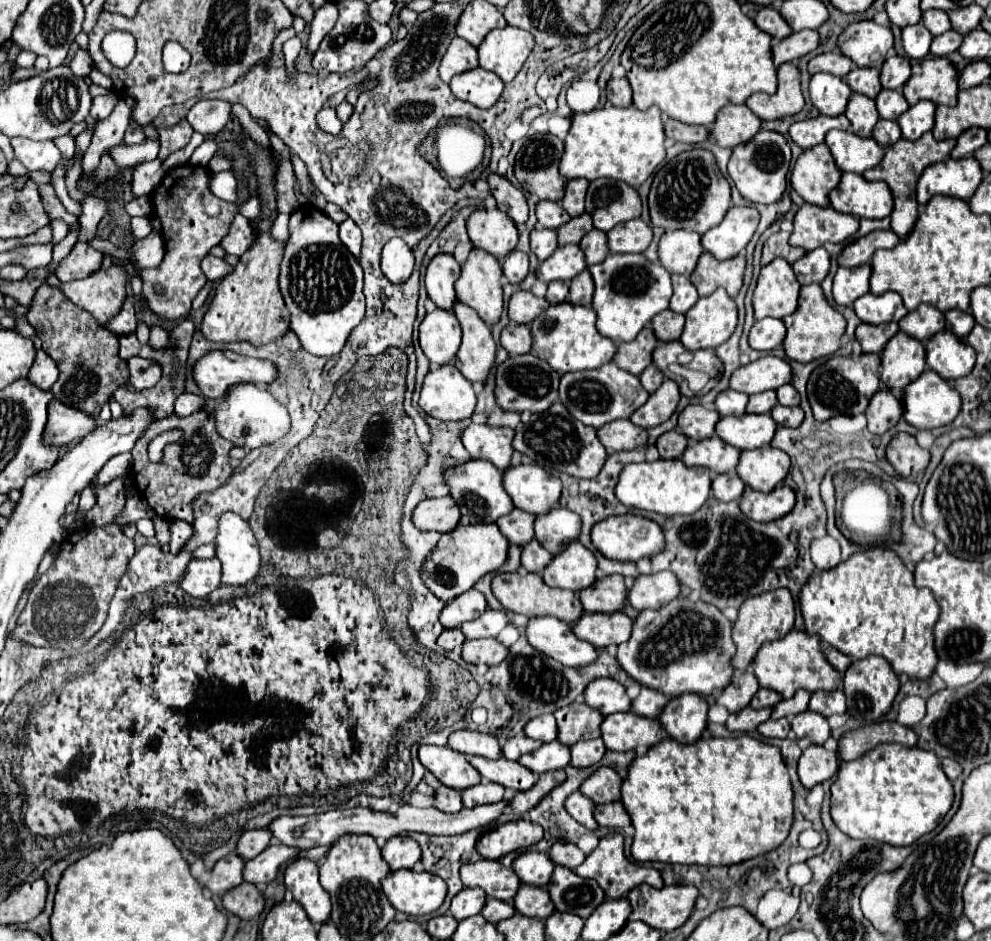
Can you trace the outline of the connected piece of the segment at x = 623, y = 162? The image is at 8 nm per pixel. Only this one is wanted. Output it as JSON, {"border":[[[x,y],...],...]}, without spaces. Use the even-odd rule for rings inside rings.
{"border":[[[599,108],[589,114],[575,114],[571,130],[565,138],[565,152],[559,172],[567,180],[575,178],[613,178],[623,180],[631,188],[639,188],[665,160],[665,132],[661,112],[649,108],[647,112],[629,108]]]}

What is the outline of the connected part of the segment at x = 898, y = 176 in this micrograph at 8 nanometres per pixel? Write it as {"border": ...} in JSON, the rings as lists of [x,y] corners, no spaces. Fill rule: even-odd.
{"border":[[[931,132],[923,134],[923,136],[921,136],[919,140],[915,140],[915,142],[909,142],[909,140],[901,138],[901,140],[895,142],[891,148],[887,148],[883,160],[881,160],[875,168],[863,172],[865,180],[883,180],[883,182],[887,182],[887,186],[891,188],[893,198],[895,198],[895,208],[893,208],[893,214],[891,214],[891,230],[893,230],[901,240],[907,238],[907,234],[913,230],[913,226],[915,226],[915,222],[917,222],[917,216],[919,216],[919,212],[917,212],[917,200],[915,200],[915,186],[917,186],[917,180],[919,180],[921,172],[923,172],[927,166],[949,158],[949,154],[951,154],[951,150],[955,148],[955,144],[957,144],[955,140],[941,140],[941,142],[939,142],[939,140],[933,138]]]}

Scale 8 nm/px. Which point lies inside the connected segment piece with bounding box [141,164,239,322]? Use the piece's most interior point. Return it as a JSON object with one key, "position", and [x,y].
{"position":[193,220]}

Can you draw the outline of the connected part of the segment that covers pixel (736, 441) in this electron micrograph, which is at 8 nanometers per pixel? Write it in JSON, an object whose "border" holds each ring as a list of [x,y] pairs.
{"border":[[[743,414],[721,418],[715,434],[739,450],[753,450],[771,444],[775,430],[777,422],[771,414]]]}

